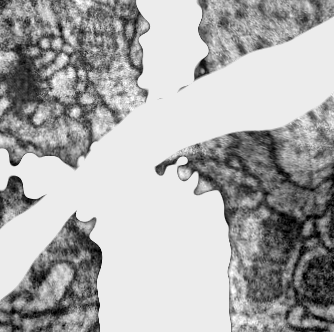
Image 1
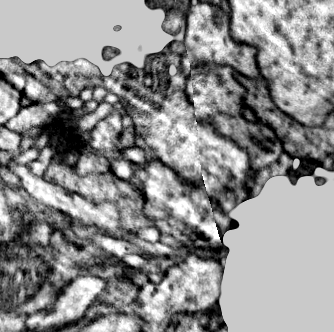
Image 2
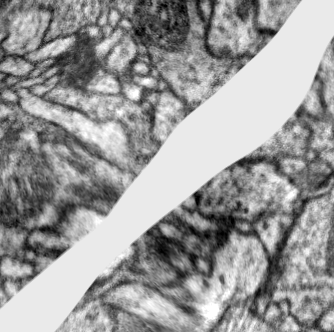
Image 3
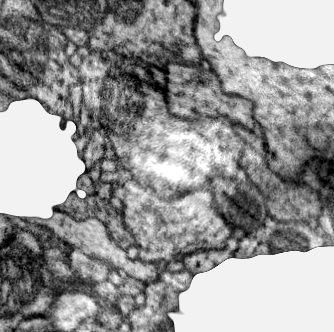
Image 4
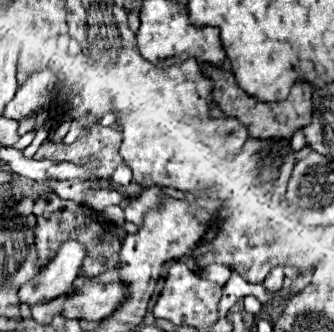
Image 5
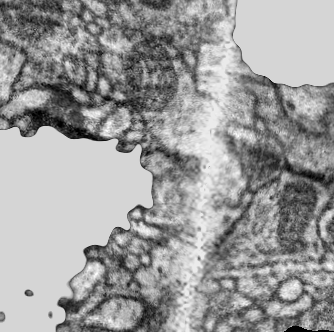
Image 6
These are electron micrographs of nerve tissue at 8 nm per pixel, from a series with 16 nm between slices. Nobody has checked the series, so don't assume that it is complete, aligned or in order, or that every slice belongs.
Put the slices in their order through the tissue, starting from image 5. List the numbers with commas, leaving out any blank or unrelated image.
5, 1, 2, 3, 6, 4

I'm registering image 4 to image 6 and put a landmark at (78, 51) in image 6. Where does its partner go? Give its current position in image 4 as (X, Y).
(66, 90)

